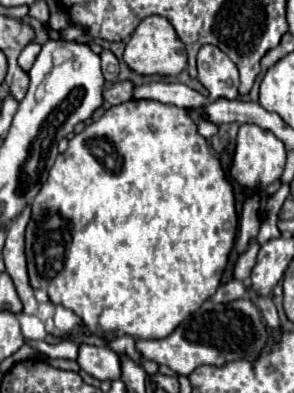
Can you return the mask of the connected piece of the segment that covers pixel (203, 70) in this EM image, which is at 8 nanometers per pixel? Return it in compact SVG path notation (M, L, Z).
M204 45L198 51L198 81L210 91L212 99L238 97L238 69L218 47Z

